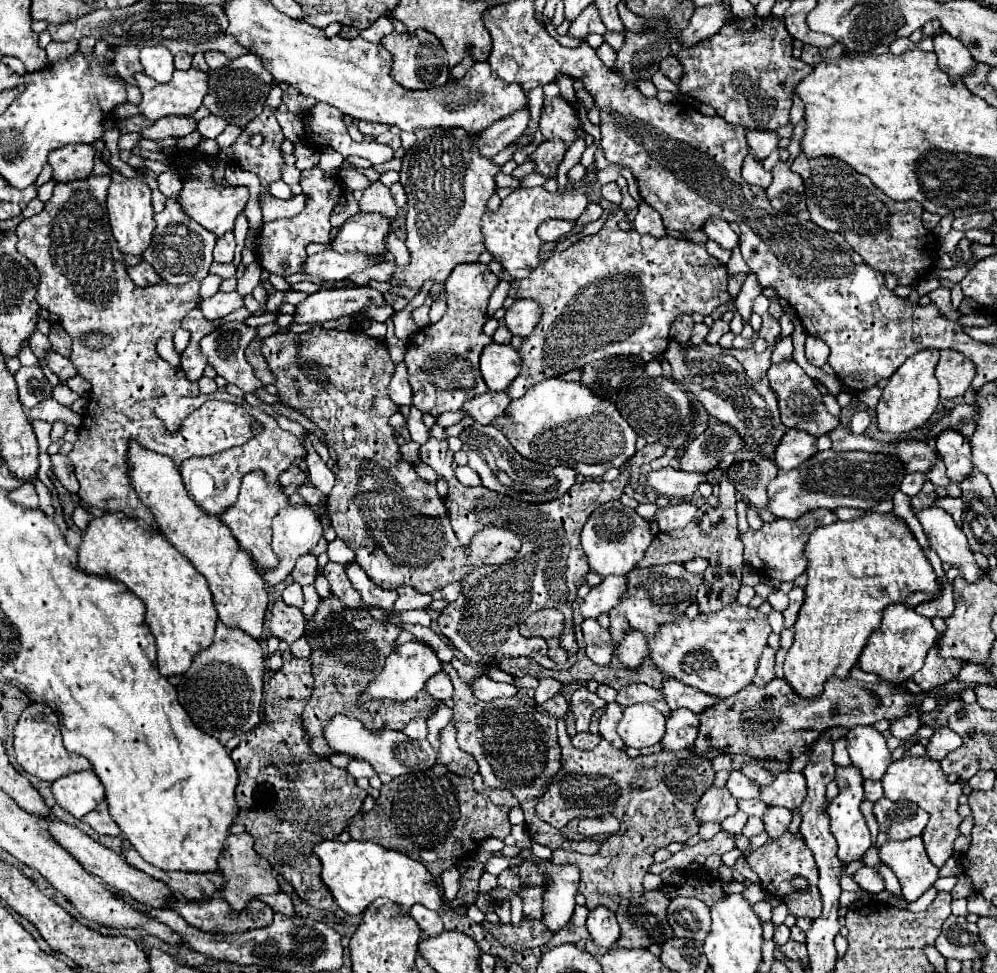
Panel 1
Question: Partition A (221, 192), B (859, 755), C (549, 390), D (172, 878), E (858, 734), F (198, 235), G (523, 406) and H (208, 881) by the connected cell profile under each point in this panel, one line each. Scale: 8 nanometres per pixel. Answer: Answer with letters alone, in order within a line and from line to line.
A
B E
C G
D H
F

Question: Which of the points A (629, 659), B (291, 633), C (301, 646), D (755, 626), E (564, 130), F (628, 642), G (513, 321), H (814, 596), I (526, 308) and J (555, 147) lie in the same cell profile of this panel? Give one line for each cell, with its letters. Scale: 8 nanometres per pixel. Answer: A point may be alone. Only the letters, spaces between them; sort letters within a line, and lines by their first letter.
A F
B
C
D
E
G I
H
J

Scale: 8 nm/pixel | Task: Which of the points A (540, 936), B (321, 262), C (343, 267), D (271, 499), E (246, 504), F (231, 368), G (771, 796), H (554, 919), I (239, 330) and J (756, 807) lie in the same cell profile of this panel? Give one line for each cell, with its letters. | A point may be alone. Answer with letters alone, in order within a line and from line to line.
A
B C
D E
F I
G
H
J

